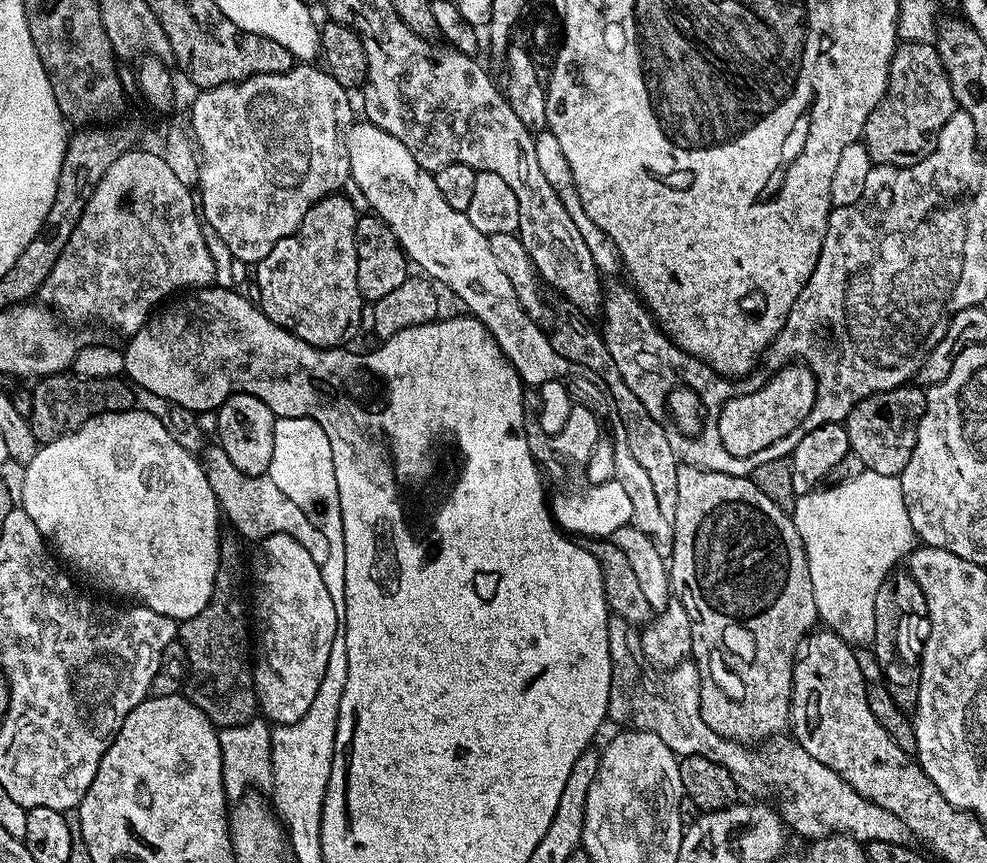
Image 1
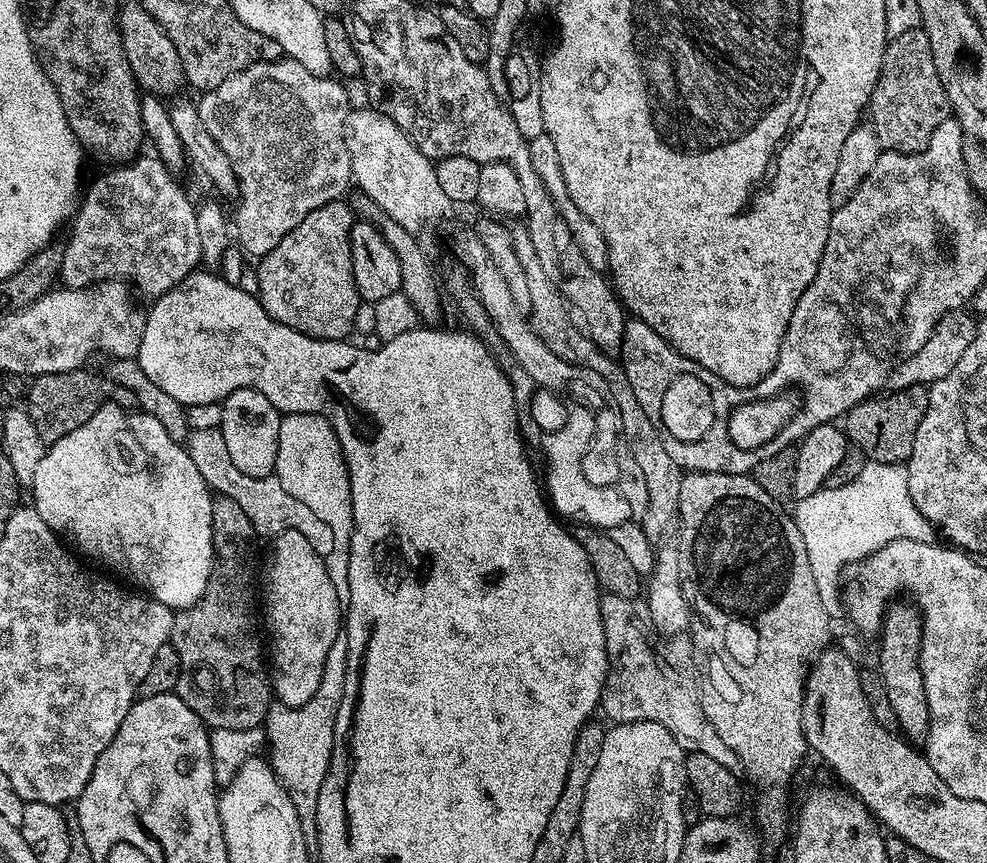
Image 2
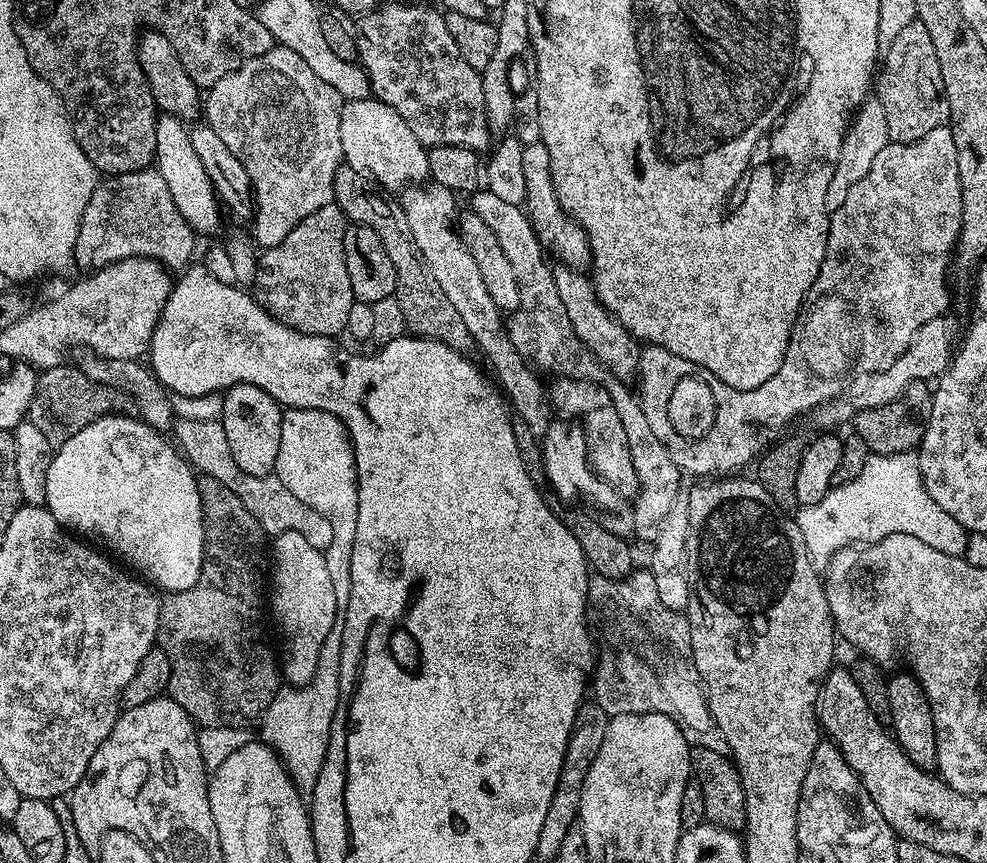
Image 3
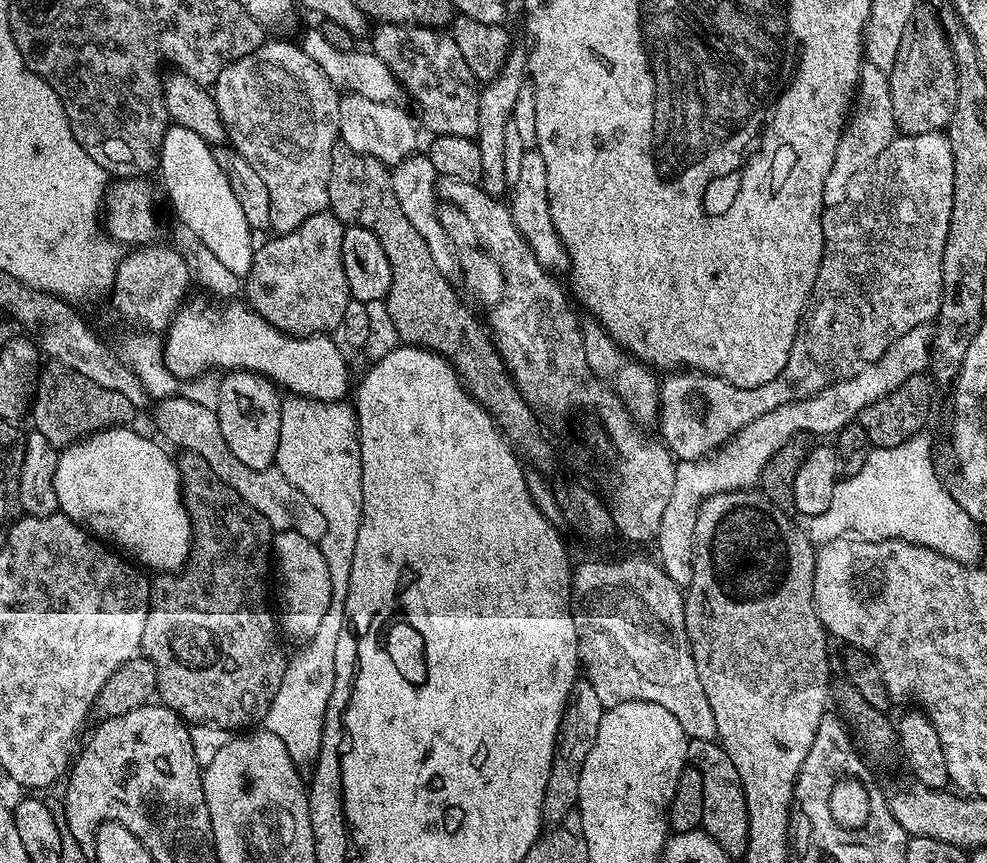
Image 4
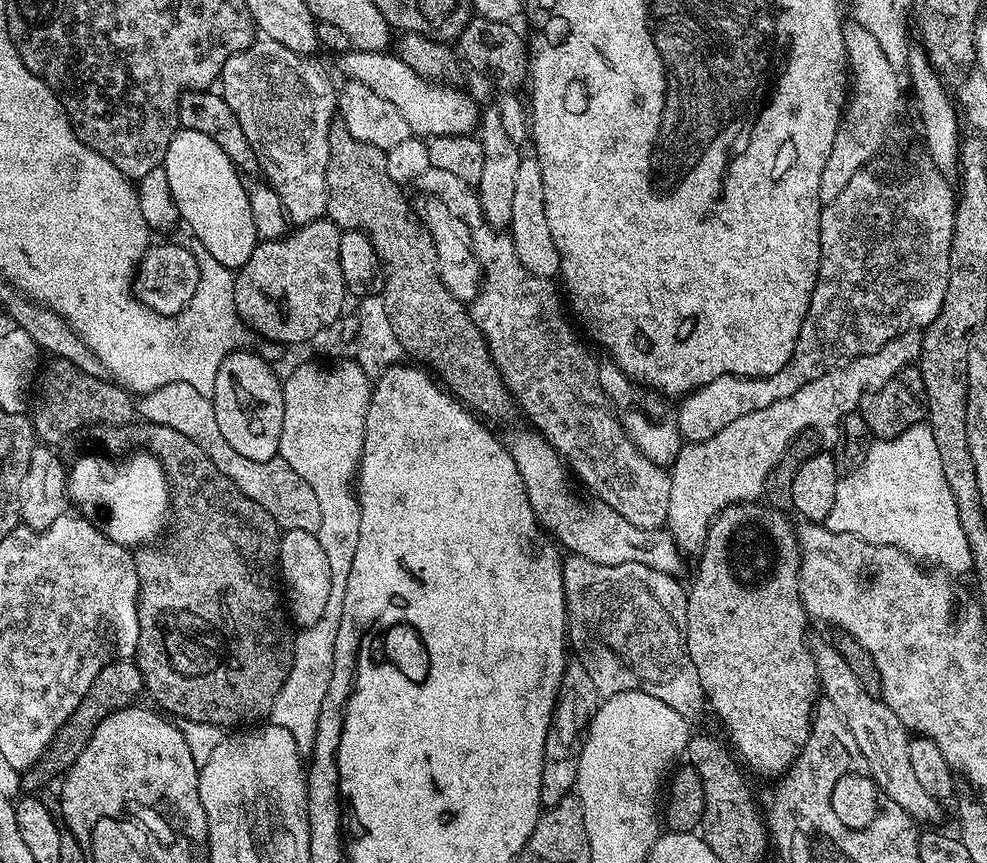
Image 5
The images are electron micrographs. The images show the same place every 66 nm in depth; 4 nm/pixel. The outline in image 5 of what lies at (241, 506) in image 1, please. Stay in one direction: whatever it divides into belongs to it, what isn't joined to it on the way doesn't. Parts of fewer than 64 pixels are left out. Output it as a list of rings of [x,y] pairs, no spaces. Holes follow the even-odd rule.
[[[170,382],[170,386],[158,386],[158,390],[143,393],[138,400],[138,416],[141,421],[150,424],[170,426],[170,430],[178,430],[178,434],[186,434],[186,438],[202,446],[210,462],[214,462],[214,466],[218,466],[218,470],[222,470],[222,474],[226,474],[226,478],[230,478],[230,482],[234,482],[246,498],[258,502],[262,510],[269,512],[281,530],[288,531],[289,528],[292,532],[315,534],[320,529],[322,510],[318,510],[318,498],[314,498],[314,490],[310,490],[308,483],[294,474],[294,470],[290,470],[288,463],[282,459],[254,462],[250,458],[242,458],[242,454],[238,454],[238,450],[222,438],[211,399],[198,394],[194,386],[186,382]]]

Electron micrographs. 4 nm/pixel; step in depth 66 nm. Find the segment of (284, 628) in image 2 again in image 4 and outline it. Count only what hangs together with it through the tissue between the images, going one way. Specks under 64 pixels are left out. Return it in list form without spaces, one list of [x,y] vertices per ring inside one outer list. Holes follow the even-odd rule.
[[[288,534],[277,535],[274,540],[274,564],[280,567],[280,604],[285,612],[282,628],[292,636],[311,638],[320,634],[322,618],[330,610],[330,566],[326,566],[324,553],[315,543],[296,545],[292,540]]]

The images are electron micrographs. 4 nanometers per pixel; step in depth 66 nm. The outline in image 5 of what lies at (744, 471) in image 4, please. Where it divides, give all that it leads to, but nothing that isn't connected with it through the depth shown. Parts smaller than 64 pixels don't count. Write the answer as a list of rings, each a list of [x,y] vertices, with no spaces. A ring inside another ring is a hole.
[[[920,332],[898,334],[898,338],[886,342],[882,350],[844,362],[822,374],[822,378],[806,382],[802,390],[794,390],[789,397],[770,402],[770,406],[762,406],[762,410],[754,410],[754,414],[734,418],[734,422],[718,430],[714,438],[685,443],[678,458],[670,465],[670,510],[666,528],[676,541],[676,547],[685,553],[699,553],[713,518],[723,508],[756,502],[763,497],[770,470],[774,470],[778,458],[786,454],[786,446],[790,446],[798,434],[808,428],[825,430],[853,415],[866,393],[886,386],[890,378],[919,361],[921,346]]]

